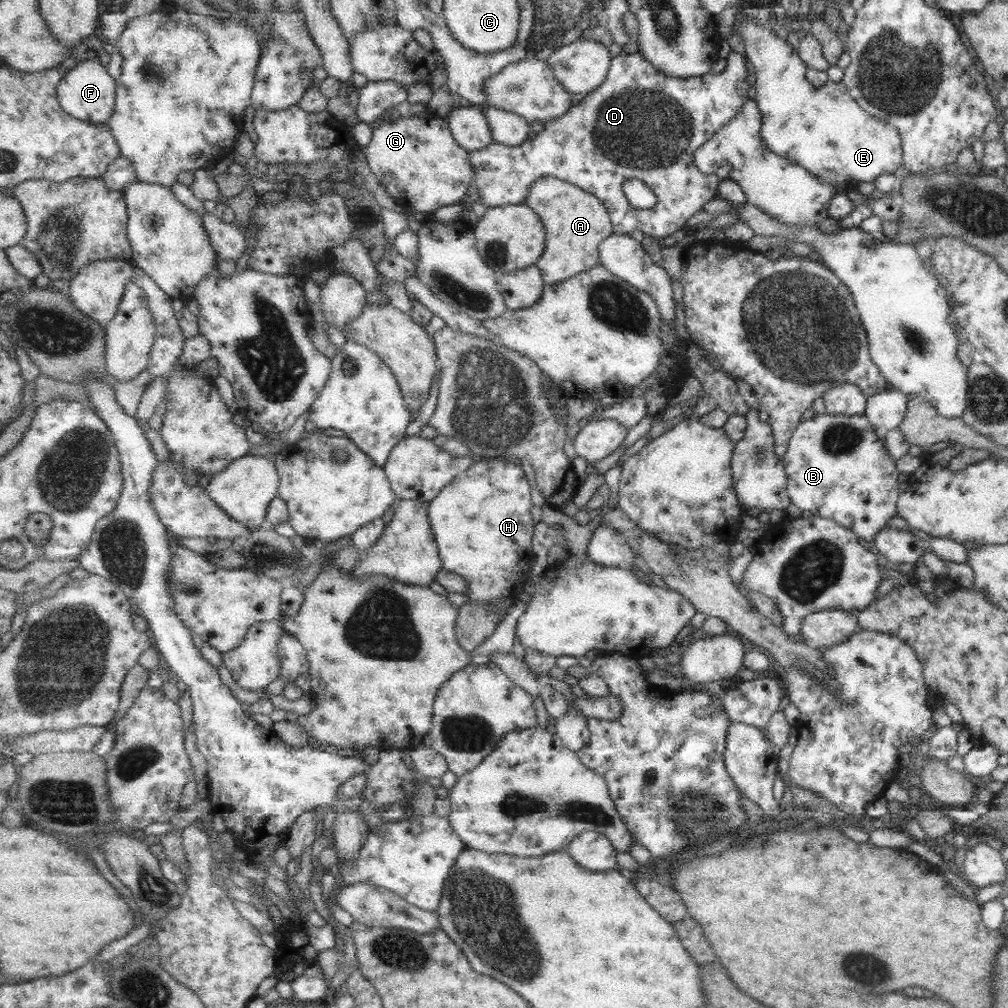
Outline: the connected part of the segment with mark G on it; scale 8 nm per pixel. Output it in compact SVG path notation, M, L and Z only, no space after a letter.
M429 107L424 114L409 116L398 120L385 118L381 126L374 130L371 143L364 148L365 155L373 173L380 183L404 210L435 213L445 206L452 206L467 201L468 188L476 181L473 168L473 157L463 148L454 137L449 121L437 116Z

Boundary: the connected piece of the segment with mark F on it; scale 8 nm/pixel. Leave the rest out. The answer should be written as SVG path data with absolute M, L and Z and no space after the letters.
M86 60L74 70L68 70L66 78L59 87L59 99L62 107L79 120L90 123L108 123L117 110L117 77L108 72L108 68L98 60Z

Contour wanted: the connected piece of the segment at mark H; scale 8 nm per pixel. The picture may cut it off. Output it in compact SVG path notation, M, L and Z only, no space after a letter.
M481 458L477 459L476 463L470 470L466 470L457 479L449 484L444 491L438 495L438 498L431 501L430 505L430 520L433 522L434 532L437 533L437 541L441 548L442 558L445 560L445 568L452 572L461 574L468 579L468 583L471 587L471 592L467 596L467 600L474 600L485 604L485 606L494 606L505 610L508 615L508 609L514 606L519 600L520 594L523 592L523 586L526 585L529 573L536 562L536 552L534 552L534 538L536 538L536 526L538 522L534 520L532 516L532 484L524 472L524 468L520 465L512 463L507 459L496 459L496 458Z

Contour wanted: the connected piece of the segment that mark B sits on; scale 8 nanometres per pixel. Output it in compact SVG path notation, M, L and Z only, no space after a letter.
M830 413L815 414L809 419L802 419L798 426L795 428L793 435L790 438L790 442L787 446L786 455L784 455L784 470L788 477L787 492L792 503L794 503L801 511L808 510L813 515L832 519L836 523L841 524L846 528L850 528L852 532L856 533L858 537L862 539L865 544L873 546L874 537L878 531L884 527L889 526L890 520L897 514L897 500L900 490L898 489L898 475L899 472L896 469L895 461L892 460L890 454L886 451L884 443L879 440L879 431L876 430L873 424L866 418L864 414L858 415L831 415Z

